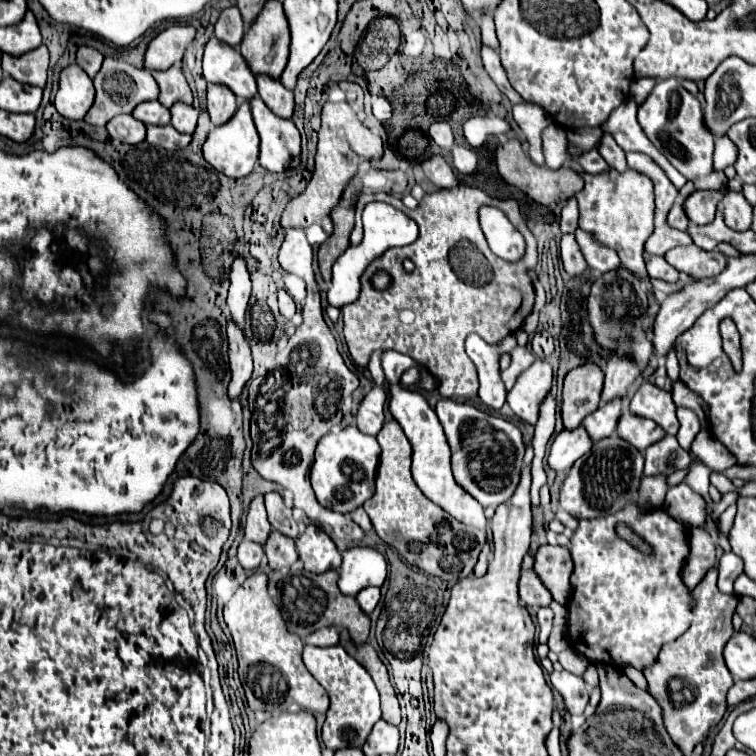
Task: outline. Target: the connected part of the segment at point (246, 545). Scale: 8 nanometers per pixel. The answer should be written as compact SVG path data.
M243 540L239 544L239 552L237 552L237 560L243 568L247 570L255 570L259 568L259 564L263 562L263 556L265 556L265 550L261 544L255 544L251 540Z

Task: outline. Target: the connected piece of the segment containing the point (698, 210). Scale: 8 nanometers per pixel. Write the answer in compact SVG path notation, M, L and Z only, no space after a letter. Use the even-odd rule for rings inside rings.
M709 190L691 192L683 204L687 218L693 224L709 224L715 218L715 208L721 202L721 198L723 198L723 192L709 192Z

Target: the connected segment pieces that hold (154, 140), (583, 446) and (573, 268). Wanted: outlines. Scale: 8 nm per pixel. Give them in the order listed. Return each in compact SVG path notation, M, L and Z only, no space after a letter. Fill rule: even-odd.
M171 124L147 126L147 142L151 146L161 146L167 150L179 150L191 142L191 136L177 132Z
M583 426L575 430L559 432L551 444L551 452L547 458L549 468L555 472L569 470L577 458L581 458L591 450L591 446L593 442L587 438L587 432L583 430Z
M563 234L561 260L563 260L565 272L569 276L581 276L585 272L585 268L587 268L587 262L585 262L585 258L583 258L573 234Z

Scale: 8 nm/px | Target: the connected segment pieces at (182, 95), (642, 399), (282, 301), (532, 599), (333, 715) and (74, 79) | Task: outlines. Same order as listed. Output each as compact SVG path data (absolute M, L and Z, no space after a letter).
M179 64L171 66L169 70L165 72L153 72L153 78L157 80L159 84L159 102L167 108L171 108L171 104L175 102L185 102L185 104L191 104L193 102L193 96L191 96L191 88L183 76L183 70Z
M643 382L631 398L631 412L643 418L655 420L667 434L675 436L679 422L675 418L675 404L667 390L657 388L651 382Z
M285 290L278 291L278 307L282 316L293 317L296 305Z
M527 570L521 574L519 596L527 606L549 606L553 600L549 590L539 582L539 578L533 570Z
M339 644L331 648L315 648L305 646L303 648L303 662L313 674L313 678L327 690L331 706L327 710L327 720L323 724L323 744L331 750L355 746L361 748L375 726L375 722L381 718L379 708L379 692L367 674L367 670L351 658Z
M77 64L67 66L61 72L59 90L55 96L55 108L69 120L81 120L91 108L95 98L93 80Z

